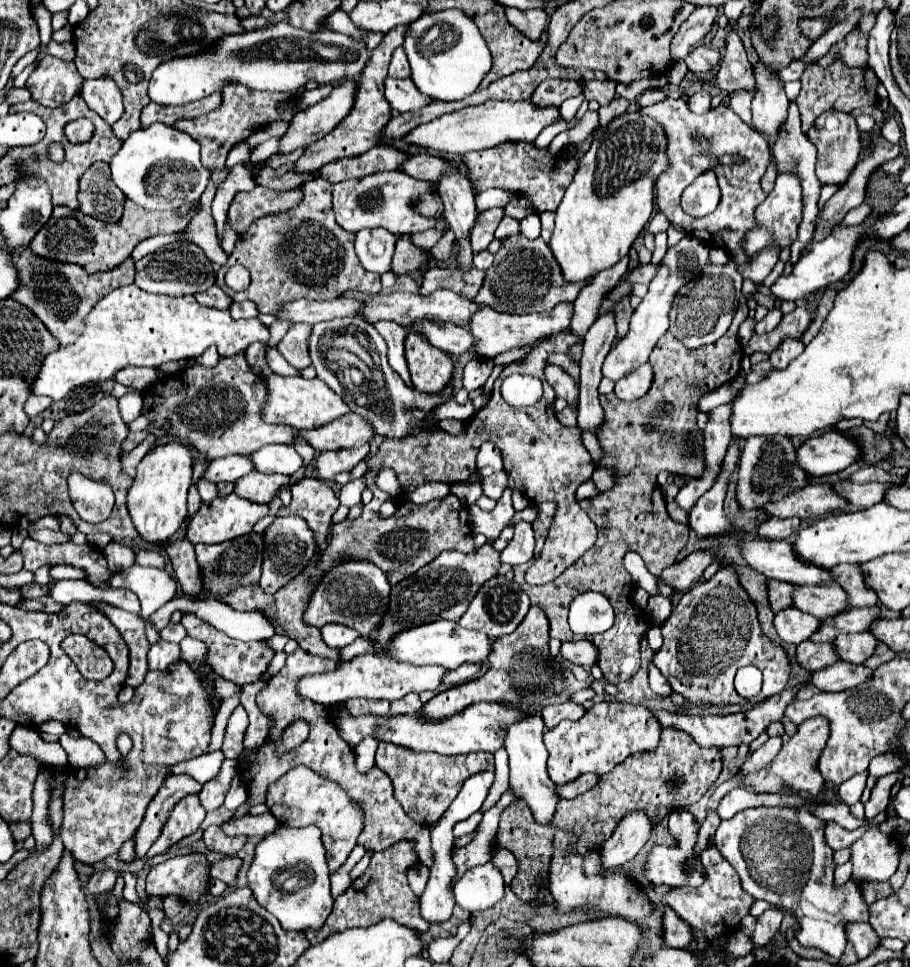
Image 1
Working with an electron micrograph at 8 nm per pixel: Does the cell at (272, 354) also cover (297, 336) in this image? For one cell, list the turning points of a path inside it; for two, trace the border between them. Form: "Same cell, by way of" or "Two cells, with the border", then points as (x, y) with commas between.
Two cells, with the border (277, 347), (277, 350), (285, 357), (285, 360), (291, 366), (301, 371)

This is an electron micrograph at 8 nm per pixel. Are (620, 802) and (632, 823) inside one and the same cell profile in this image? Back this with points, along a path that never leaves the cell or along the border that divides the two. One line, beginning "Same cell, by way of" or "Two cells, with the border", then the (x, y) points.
Two cells, with the border (602, 847), (608, 840), (608, 837), (611, 837), (619, 822), (625, 817), (625, 814), (630, 813), (631, 810), (645, 810), (654, 825)

